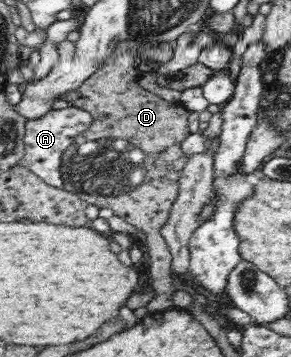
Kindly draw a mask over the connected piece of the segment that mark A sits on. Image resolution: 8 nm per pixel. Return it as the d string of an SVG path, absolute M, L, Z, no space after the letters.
M71 105L67 108L51 110L35 120L27 119L23 138L26 154L20 163L31 170L41 181L63 189L60 172L61 156L73 142L73 138L89 126L90 121L90 114L87 110Z

